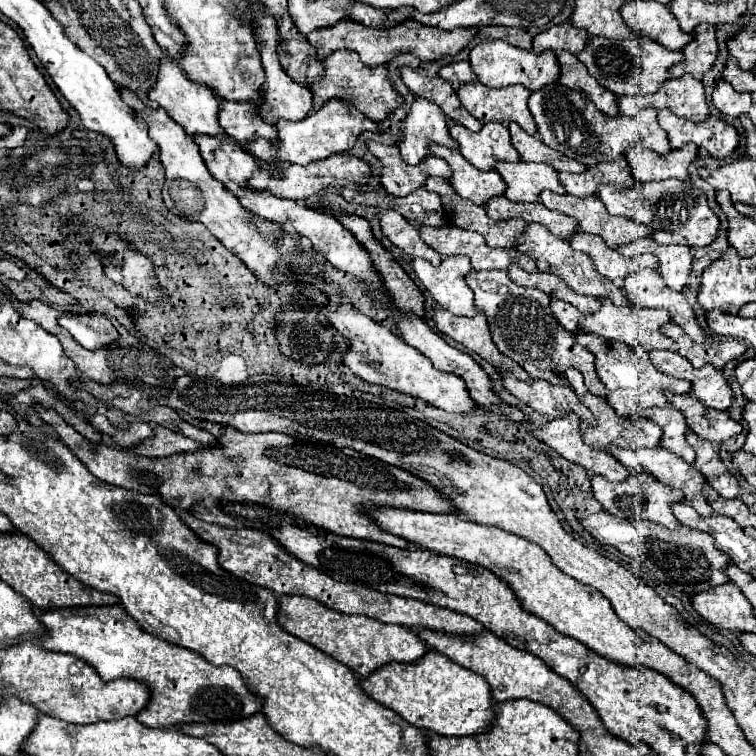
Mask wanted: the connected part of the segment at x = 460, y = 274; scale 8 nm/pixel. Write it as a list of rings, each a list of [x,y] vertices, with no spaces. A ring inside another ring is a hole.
[[[446,256],[438,266],[432,266],[424,258],[414,258],[412,270],[442,308],[454,314],[474,316],[474,296],[464,282],[464,276],[472,270],[466,256]]]

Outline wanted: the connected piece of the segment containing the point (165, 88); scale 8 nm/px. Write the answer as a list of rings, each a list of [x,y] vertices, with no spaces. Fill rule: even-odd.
[[[162,54],[160,58],[160,70],[154,86],[148,92],[148,98],[158,102],[166,112],[186,130],[186,134],[210,134],[210,136],[222,136],[224,130],[218,124],[218,108],[220,98],[206,86],[192,82],[186,72],[178,66],[176,60],[172,60],[168,54]]]

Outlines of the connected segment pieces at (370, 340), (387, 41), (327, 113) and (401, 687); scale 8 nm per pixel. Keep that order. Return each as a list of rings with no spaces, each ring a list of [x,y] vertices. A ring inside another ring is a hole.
[[[340,296],[340,304],[336,312],[328,314],[328,322],[348,340],[344,366],[350,368],[362,380],[416,396],[446,412],[474,412],[476,404],[468,396],[462,378],[458,378],[456,374],[446,374],[442,370],[436,370],[426,356],[422,356],[418,350],[408,346],[402,338],[392,334],[382,324],[364,316],[358,308],[350,304],[350,300],[346,300],[346,296]]]
[[[342,20],[330,28],[320,28],[320,30],[314,30],[310,32],[306,38],[310,42],[310,46],[316,48],[316,58],[318,60],[324,60],[326,56],[330,56],[334,50],[338,48],[346,48],[346,50],[354,50],[360,54],[360,60],[370,66],[370,68],[376,68],[380,64],[388,64],[392,58],[396,58],[398,54],[404,54],[404,52],[410,52],[414,56],[418,56],[420,60],[438,60],[442,58],[444,54],[458,54],[464,46],[468,46],[468,42],[472,40],[472,36],[476,34],[474,28],[470,30],[464,30],[464,28],[458,28],[454,32],[446,32],[446,30],[438,30],[438,28],[428,28],[424,24],[418,24],[416,20],[406,20],[390,30],[376,30],[376,28],[370,28],[370,26],[364,26],[364,24],[358,24],[358,22],[352,22],[352,20]]]
[[[330,100],[326,102],[320,110],[308,114],[306,118],[298,120],[298,122],[290,122],[290,120],[278,120],[278,140],[266,140],[266,138],[254,138],[250,142],[242,142],[240,146],[250,152],[254,158],[274,164],[274,166],[282,166],[288,162],[294,164],[310,164],[314,160],[324,160],[332,154],[342,154],[346,150],[350,150],[356,142],[356,138],[364,132],[378,132],[378,124],[364,118],[364,114],[352,106],[350,102],[342,102],[342,100]]]
[[[428,650],[416,664],[382,666],[368,678],[362,678],[360,686],[368,696],[394,710],[408,724],[438,736],[484,734],[494,722],[494,698],[488,682],[436,650]]]

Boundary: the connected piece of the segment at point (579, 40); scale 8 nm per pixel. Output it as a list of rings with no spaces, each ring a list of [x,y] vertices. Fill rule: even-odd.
[[[570,22],[558,24],[548,28],[546,32],[540,32],[538,36],[534,36],[532,42],[532,50],[536,54],[544,52],[544,50],[566,50],[572,54],[578,54],[584,50],[586,42],[588,42],[588,32],[582,28],[574,28]]]

